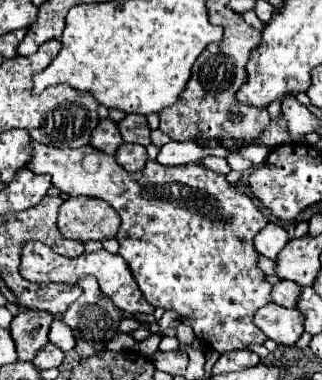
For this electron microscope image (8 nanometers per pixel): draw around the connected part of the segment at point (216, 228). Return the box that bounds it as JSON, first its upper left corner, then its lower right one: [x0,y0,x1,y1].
[30,142,270,352]

